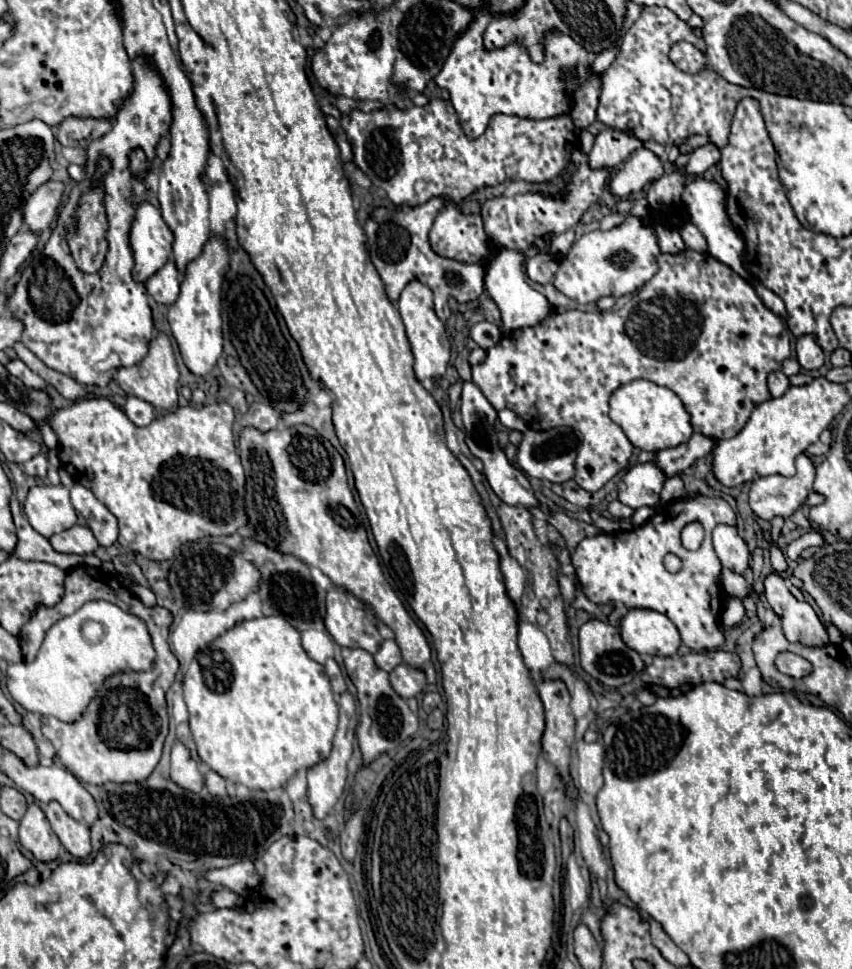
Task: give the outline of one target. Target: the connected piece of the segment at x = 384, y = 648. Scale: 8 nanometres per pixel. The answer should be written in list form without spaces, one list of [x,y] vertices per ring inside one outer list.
[[[385,640],[379,648],[379,652],[375,654],[375,664],[379,668],[383,668],[385,672],[391,672],[395,666],[399,666],[403,660],[401,660],[401,650],[397,646],[395,640]]]

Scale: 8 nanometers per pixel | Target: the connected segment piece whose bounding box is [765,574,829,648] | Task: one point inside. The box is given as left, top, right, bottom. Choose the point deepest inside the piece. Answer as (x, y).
(800, 623)

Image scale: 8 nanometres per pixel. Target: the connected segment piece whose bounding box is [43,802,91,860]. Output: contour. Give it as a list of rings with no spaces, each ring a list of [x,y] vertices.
[[[49,802],[43,812],[45,812],[53,832],[59,836],[63,848],[69,854],[73,854],[75,858],[85,860],[91,854],[91,838],[89,838],[87,824],[69,818],[57,802]]]

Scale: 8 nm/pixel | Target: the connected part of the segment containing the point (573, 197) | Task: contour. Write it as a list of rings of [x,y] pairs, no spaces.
[[[573,150],[571,162],[577,166],[577,172],[573,174],[573,180],[569,182],[567,198],[555,200],[555,198],[545,198],[541,194],[515,194],[511,198],[493,198],[487,200],[481,208],[481,216],[485,222],[485,232],[493,240],[495,246],[499,248],[511,248],[511,250],[529,250],[529,248],[545,248],[555,236],[563,234],[565,230],[573,228],[583,212],[601,198],[609,170],[599,168],[591,170],[589,168],[587,155],[579,150]]]

